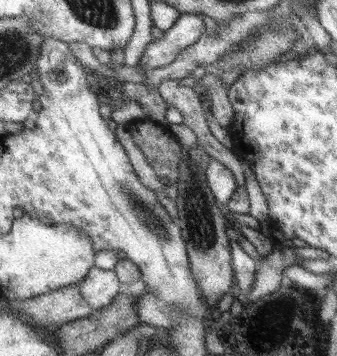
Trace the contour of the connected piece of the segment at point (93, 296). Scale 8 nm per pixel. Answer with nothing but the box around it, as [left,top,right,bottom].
[79,266,124,310]

